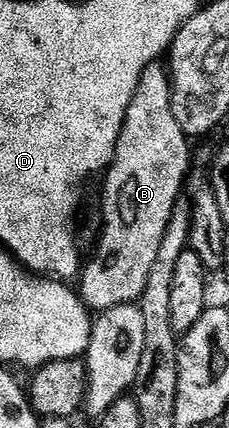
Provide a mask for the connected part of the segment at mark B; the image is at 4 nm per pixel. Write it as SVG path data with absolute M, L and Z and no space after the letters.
M163 61L150 63L138 80L138 88L130 100L122 132L118 136L116 154L104 178L104 231L100 234L100 247L92 259L87 259L79 279L80 301L92 312L103 312L115 306L139 303L144 297L146 280L150 280L150 268L154 256L162 244L162 236L172 219L172 210L181 197L184 177L188 174L188 145L190 139L182 132L172 111L172 79Z

